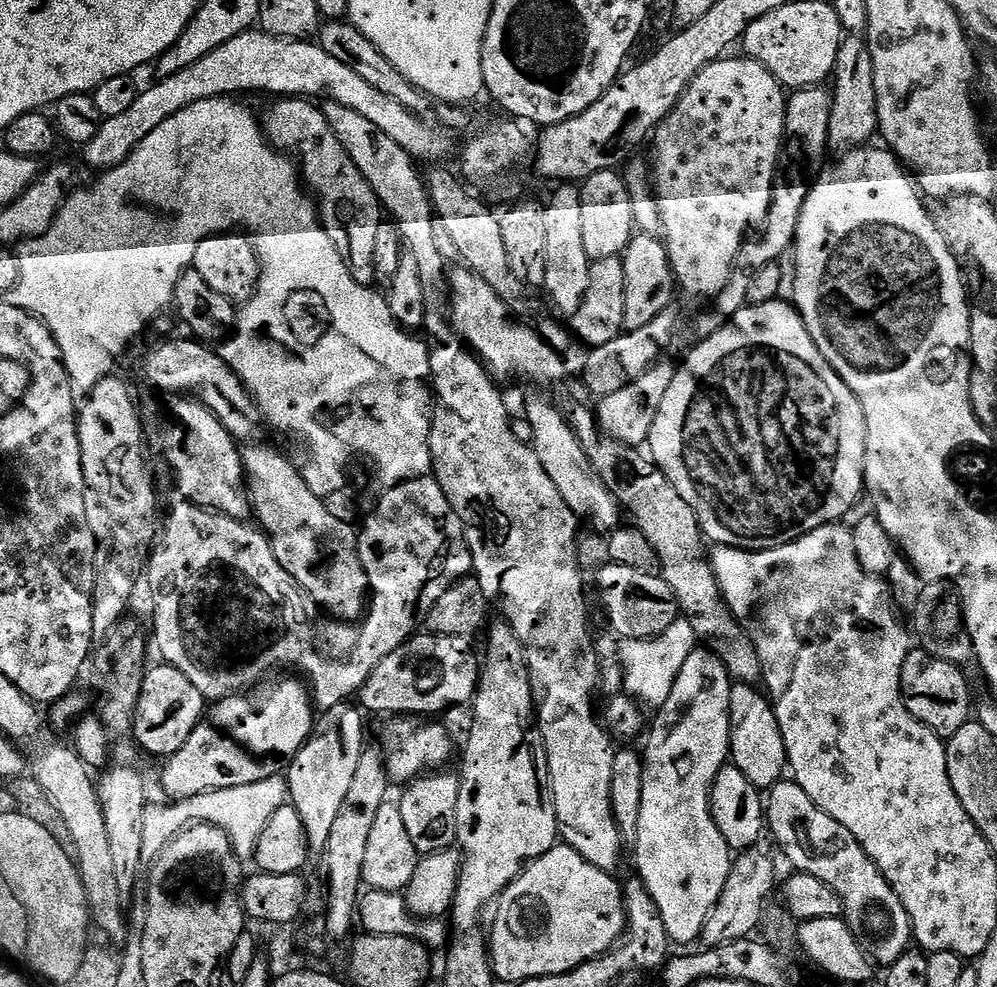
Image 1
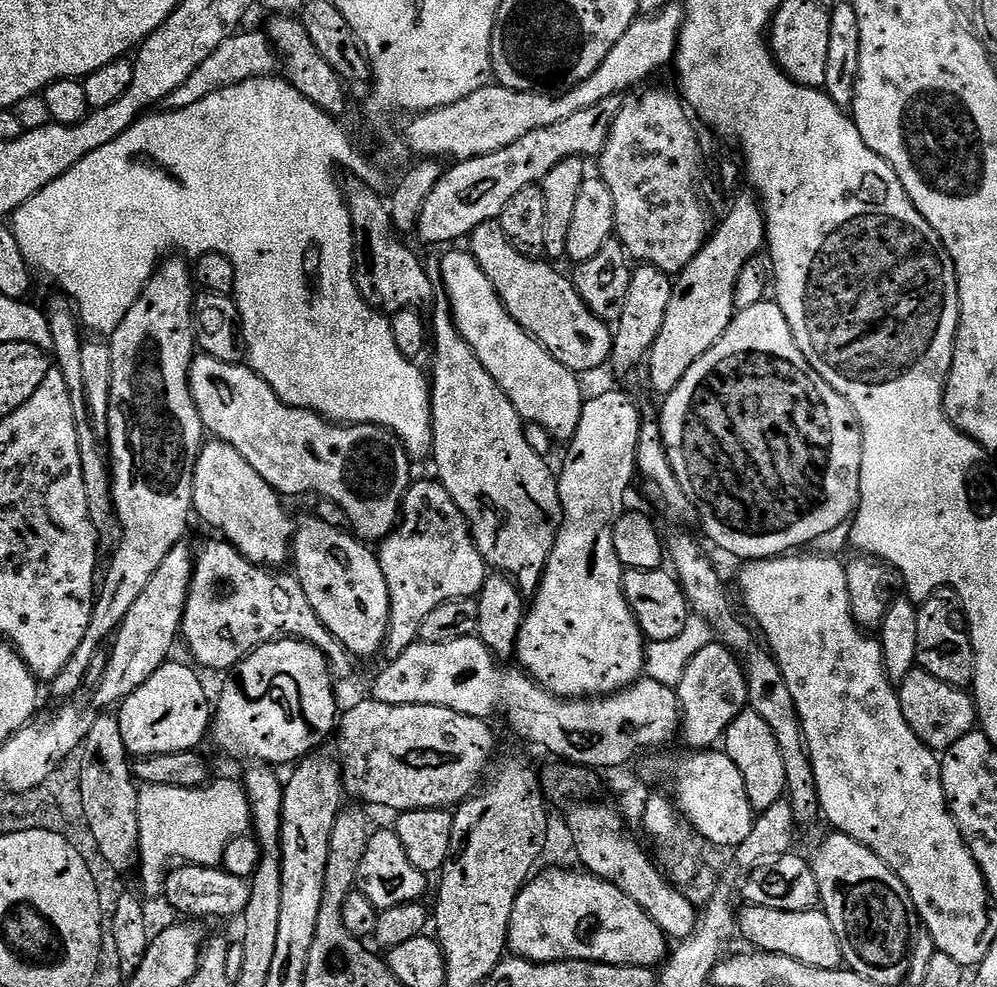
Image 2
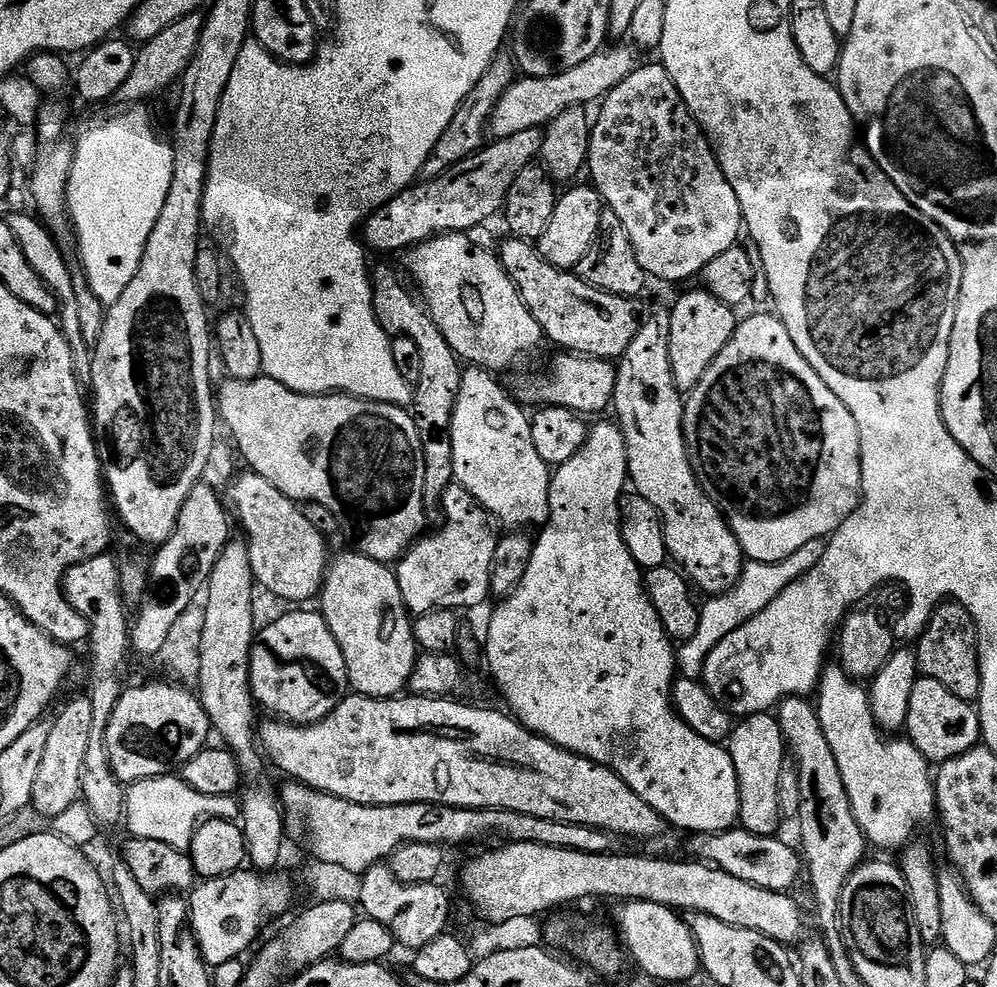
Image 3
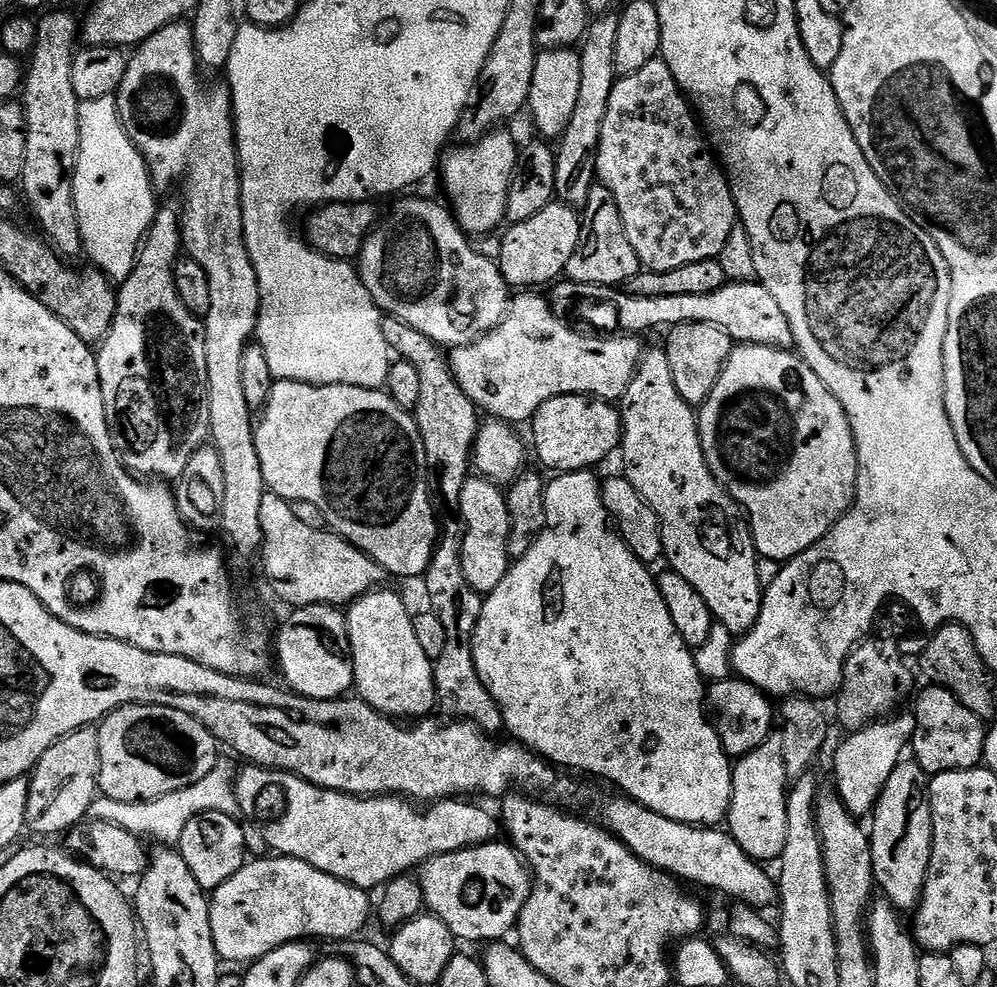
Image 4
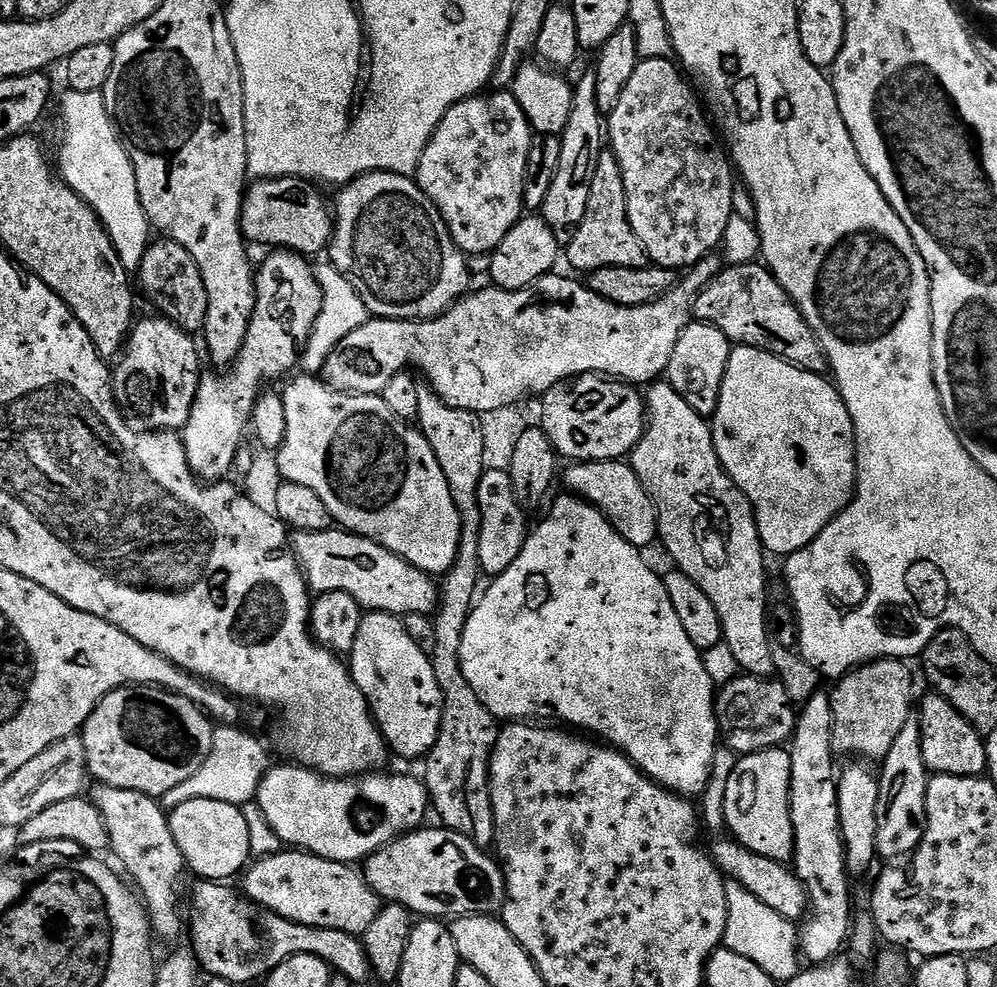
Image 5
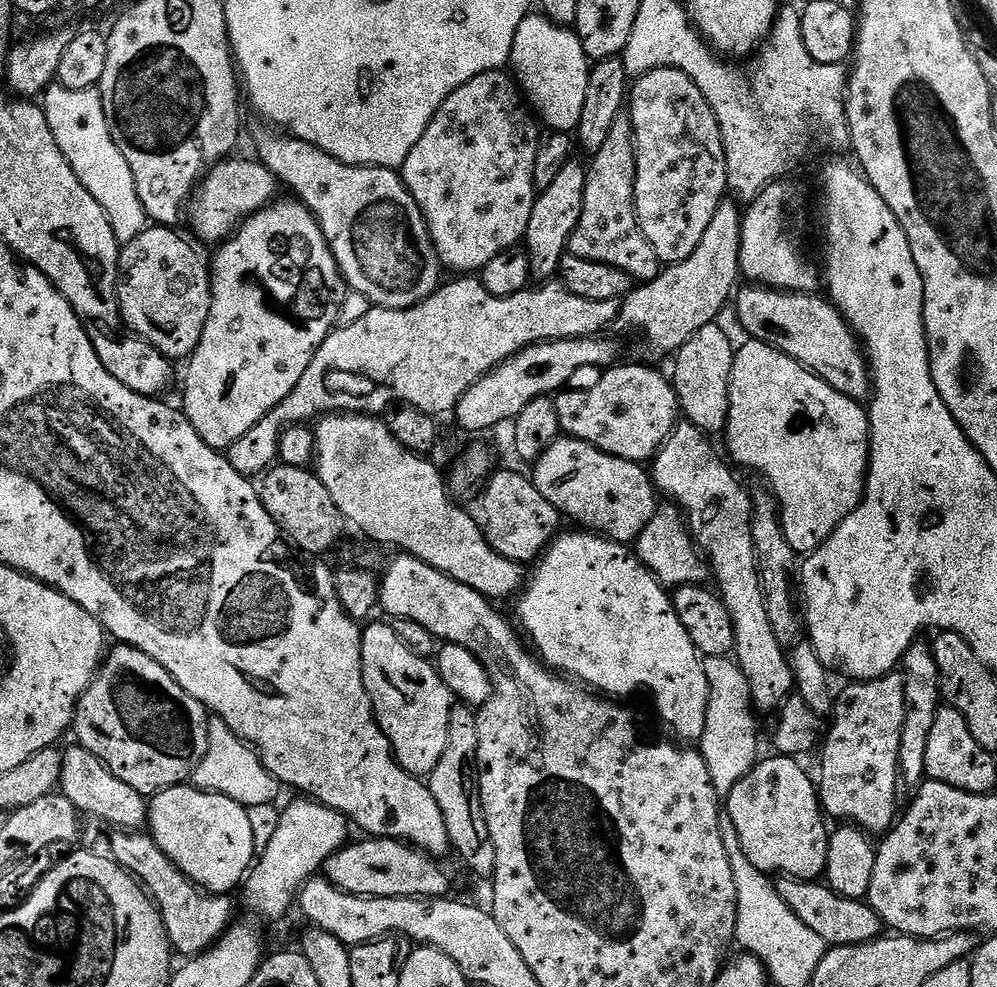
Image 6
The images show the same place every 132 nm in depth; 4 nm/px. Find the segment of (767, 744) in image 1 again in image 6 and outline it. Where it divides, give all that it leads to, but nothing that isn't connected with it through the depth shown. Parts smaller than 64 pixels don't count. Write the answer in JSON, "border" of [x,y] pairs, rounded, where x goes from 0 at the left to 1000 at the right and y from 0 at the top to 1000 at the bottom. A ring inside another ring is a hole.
{"border":[[[774,764],[771,770],[763,769],[757,778],[751,780],[748,788],[744,788],[744,792],[732,800],[728,809],[728,826],[732,833],[736,833],[736,841],[740,841],[744,865],[748,865],[748,869],[752,869],[752,874],[760,877],[760,881],[795,892],[821,893],[828,877],[832,839],[826,836],[828,827],[822,817],[819,795],[802,773],[801,769],[781,764]]]}

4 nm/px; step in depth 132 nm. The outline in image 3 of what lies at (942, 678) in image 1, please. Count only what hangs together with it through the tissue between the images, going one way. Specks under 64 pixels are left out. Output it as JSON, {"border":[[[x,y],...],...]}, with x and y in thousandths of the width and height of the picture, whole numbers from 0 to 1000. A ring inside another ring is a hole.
{"border":[[[923,685],[917,695],[917,703],[913,703],[909,746],[928,770],[956,770],[984,753],[983,722],[972,710],[961,707],[953,698],[945,695],[945,691],[932,685]]]}

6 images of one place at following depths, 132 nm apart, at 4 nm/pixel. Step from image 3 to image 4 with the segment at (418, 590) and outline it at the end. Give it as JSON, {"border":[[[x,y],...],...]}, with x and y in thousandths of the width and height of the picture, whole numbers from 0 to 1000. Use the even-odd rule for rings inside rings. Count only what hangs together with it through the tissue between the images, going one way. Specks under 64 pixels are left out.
{"border":[[[473,480],[462,489],[460,526],[463,528],[465,548],[461,558],[461,568],[467,590],[477,600],[488,602],[494,600],[504,590],[512,574],[510,543],[514,539],[514,523],[510,520],[510,505],[503,491],[487,482]]]}

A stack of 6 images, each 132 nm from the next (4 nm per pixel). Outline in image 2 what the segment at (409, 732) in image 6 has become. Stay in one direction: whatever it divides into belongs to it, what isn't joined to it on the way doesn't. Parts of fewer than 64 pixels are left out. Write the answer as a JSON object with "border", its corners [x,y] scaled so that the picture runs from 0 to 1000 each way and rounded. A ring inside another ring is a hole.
{"border":[[[309,521],[301,532],[299,530],[296,532],[291,552],[291,567],[294,572],[297,570],[295,583],[301,589],[301,597],[307,602],[313,623],[320,626],[329,635],[331,642],[339,646],[341,653],[357,667],[373,665],[384,658],[391,630],[391,602],[387,586],[383,582],[381,564],[374,556],[372,559],[369,555],[372,554],[362,549],[356,542],[331,533],[313,521]]]}

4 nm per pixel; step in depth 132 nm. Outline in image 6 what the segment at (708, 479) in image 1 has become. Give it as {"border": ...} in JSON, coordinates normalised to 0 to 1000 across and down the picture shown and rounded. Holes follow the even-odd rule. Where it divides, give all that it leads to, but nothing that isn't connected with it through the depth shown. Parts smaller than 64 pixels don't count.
{"border":[[[750,342],[747,345],[743,353],[741,350],[737,354],[738,362],[732,375],[732,415],[730,416],[730,433],[728,435],[731,459],[729,458],[729,461],[731,463],[734,461],[744,473],[766,482],[767,488],[771,490],[767,491],[778,504],[778,510],[782,512],[782,532],[788,541],[788,549],[792,549],[792,553],[799,561],[813,561],[835,544],[839,534],[861,514],[867,505],[867,491],[871,489],[871,455],[873,453],[871,419],[864,406],[849,403],[849,399],[841,399],[841,395],[837,395],[837,391],[832,391],[824,383],[817,381],[811,373],[804,372],[796,363],[759,344]]]}

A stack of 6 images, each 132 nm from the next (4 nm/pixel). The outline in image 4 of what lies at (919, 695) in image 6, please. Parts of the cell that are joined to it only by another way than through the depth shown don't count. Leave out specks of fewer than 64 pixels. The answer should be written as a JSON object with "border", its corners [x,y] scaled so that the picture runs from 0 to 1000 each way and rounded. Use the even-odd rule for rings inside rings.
{"border":[[[918,769],[904,771],[886,798],[871,843],[880,899],[907,926],[918,923],[923,913],[936,863],[936,823],[931,795],[931,785]]]}

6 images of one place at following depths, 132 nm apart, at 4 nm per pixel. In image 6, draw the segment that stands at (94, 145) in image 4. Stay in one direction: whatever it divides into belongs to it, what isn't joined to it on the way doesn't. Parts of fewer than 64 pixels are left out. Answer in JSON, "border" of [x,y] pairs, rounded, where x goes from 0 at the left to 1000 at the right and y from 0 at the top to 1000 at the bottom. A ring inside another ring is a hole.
{"border":[[[56,83],[43,94],[42,108],[62,156],[66,156],[82,188],[94,197],[98,209],[102,209],[108,218],[116,242],[125,248],[138,241],[138,237],[149,230],[150,224],[138,201],[138,188],[134,188],[134,176],[130,176],[130,164],[123,154],[125,151],[110,136],[99,92],[96,89],[66,91]]]}

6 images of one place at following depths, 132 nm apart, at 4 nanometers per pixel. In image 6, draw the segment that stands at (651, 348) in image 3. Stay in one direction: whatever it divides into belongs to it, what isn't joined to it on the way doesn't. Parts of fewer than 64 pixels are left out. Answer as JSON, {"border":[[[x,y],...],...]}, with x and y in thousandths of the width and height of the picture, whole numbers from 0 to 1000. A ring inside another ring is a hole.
{"border":[[[689,428],[679,429],[678,434],[668,444],[652,470],[652,481],[659,499],[671,503],[673,510],[681,515],[689,532],[694,546],[701,558],[708,564],[712,572],[713,583],[718,584],[722,591],[720,603],[725,608],[728,618],[734,627],[736,638],[736,668],[748,683],[748,691],[752,691],[754,712],[759,718],[777,722],[786,710],[796,701],[794,674],[788,659],[776,644],[772,629],[768,624],[768,610],[766,609],[766,594],[758,570],[756,557],[756,541],[754,540],[754,505],[751,495],[746,495],[738,487],[738,482],[726,471],[727,463],[718,459],[713,450],[711,439],[697,434]]]}

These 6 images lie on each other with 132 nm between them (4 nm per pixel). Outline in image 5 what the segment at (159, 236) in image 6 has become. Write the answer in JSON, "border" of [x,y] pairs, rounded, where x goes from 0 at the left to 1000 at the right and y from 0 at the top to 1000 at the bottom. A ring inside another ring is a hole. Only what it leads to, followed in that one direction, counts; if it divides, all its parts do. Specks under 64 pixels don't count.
{"border":[[[160,241],[157,244],[157,247],[156,244],[149,246],[146,257],[140,266],[138,273],[139,295],[140,292],[144,295],[145,302],[156,311],[153,313],[165,324],[177,328],[183,335],[190,338],[200,337],[207,326],[207,310],[209,309],[203,278],[195,265],[195,261],[191,261],[191,257],[187,257],[187,253],[183,253],[183,249],[179,249],[174,243]]]}

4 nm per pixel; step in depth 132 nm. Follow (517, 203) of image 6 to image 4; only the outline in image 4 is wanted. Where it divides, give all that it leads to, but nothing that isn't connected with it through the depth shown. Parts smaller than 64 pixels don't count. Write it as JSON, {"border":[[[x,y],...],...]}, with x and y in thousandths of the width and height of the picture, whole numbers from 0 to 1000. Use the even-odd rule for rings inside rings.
{"border":[[[510,132],[488,134],[481,142],[462,145],[462,150],[453,155],[450,153],[443,162],[445,195],[449,198],[451,214],[457,226],[474,240],[495,234],[508,223],[508,201],[512,197],[514,178],[518,175],[520,145],[506,133]]]}

